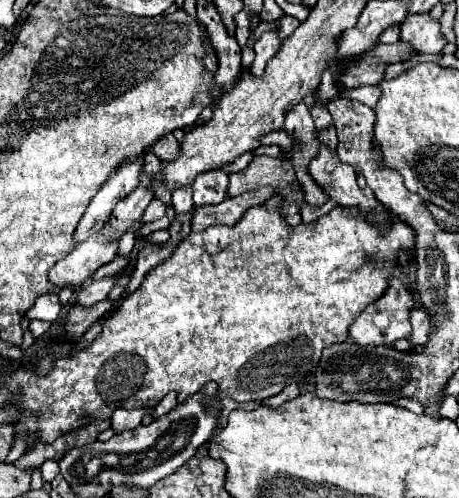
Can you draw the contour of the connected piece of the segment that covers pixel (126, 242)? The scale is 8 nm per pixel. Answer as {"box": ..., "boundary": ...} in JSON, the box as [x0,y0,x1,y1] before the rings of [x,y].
{"box":[118,220,143,256],"boundary":[[[141,220],[136,221],[133,226],[123,235],[119,241],[118,254],[124,256],[129,254],[135,244],[134,232],[143,225]]]}

